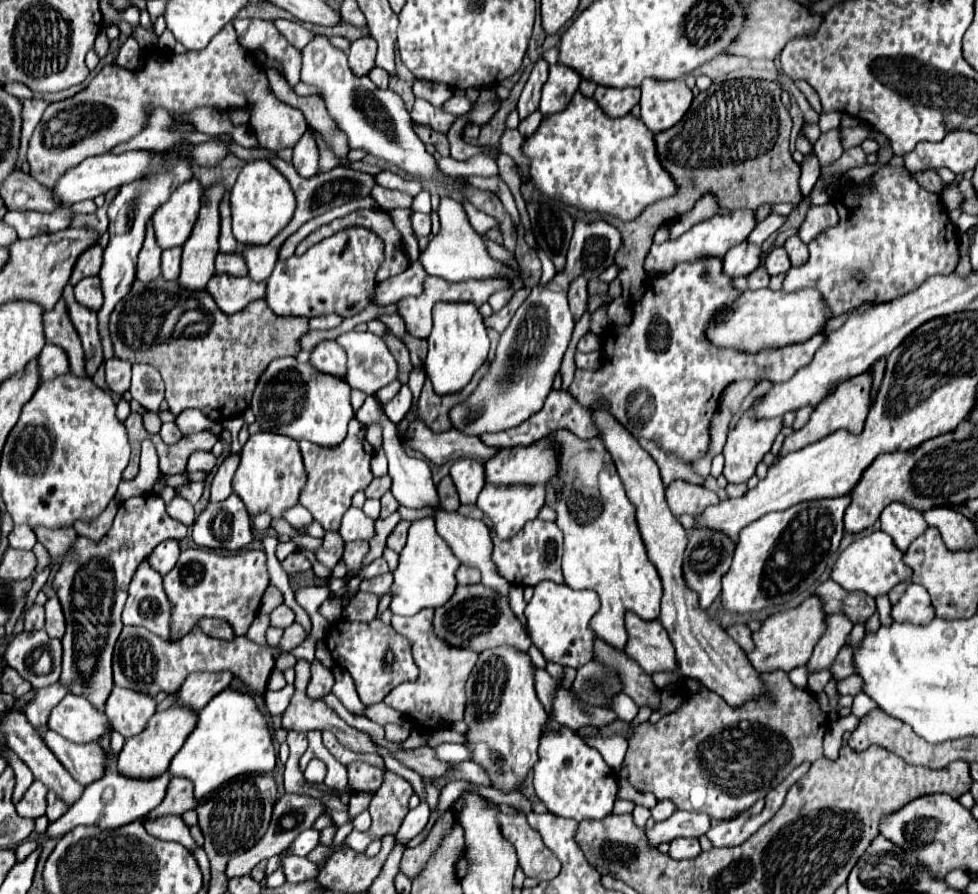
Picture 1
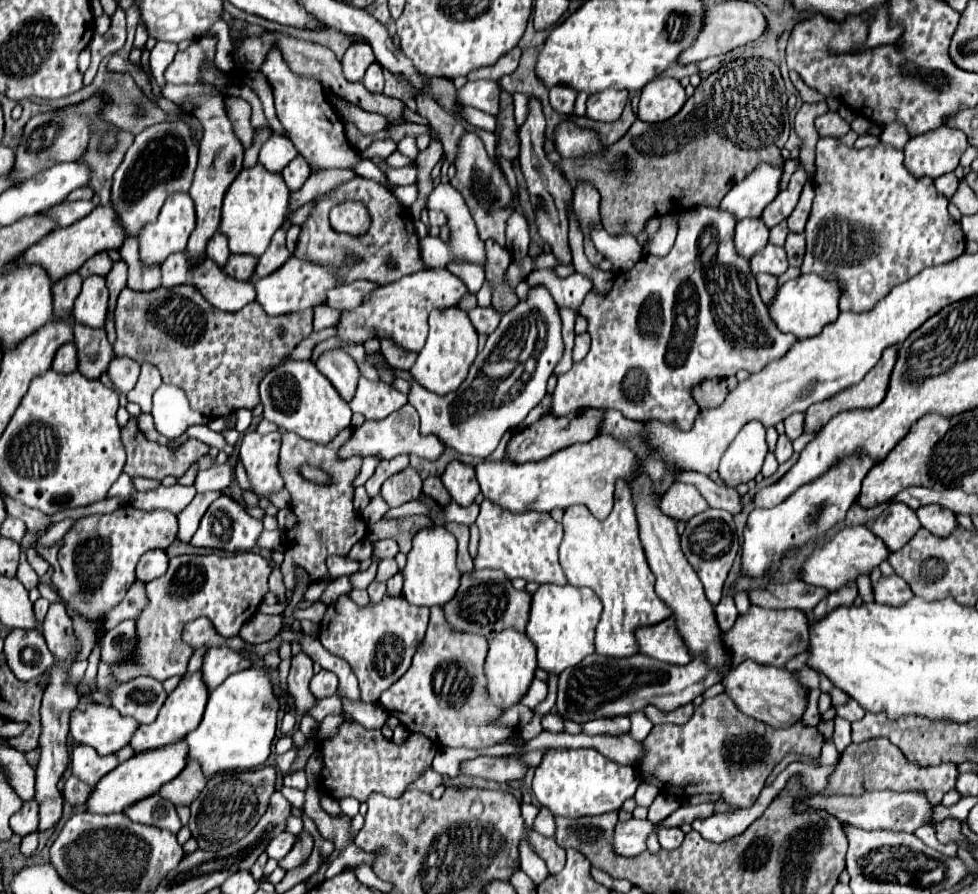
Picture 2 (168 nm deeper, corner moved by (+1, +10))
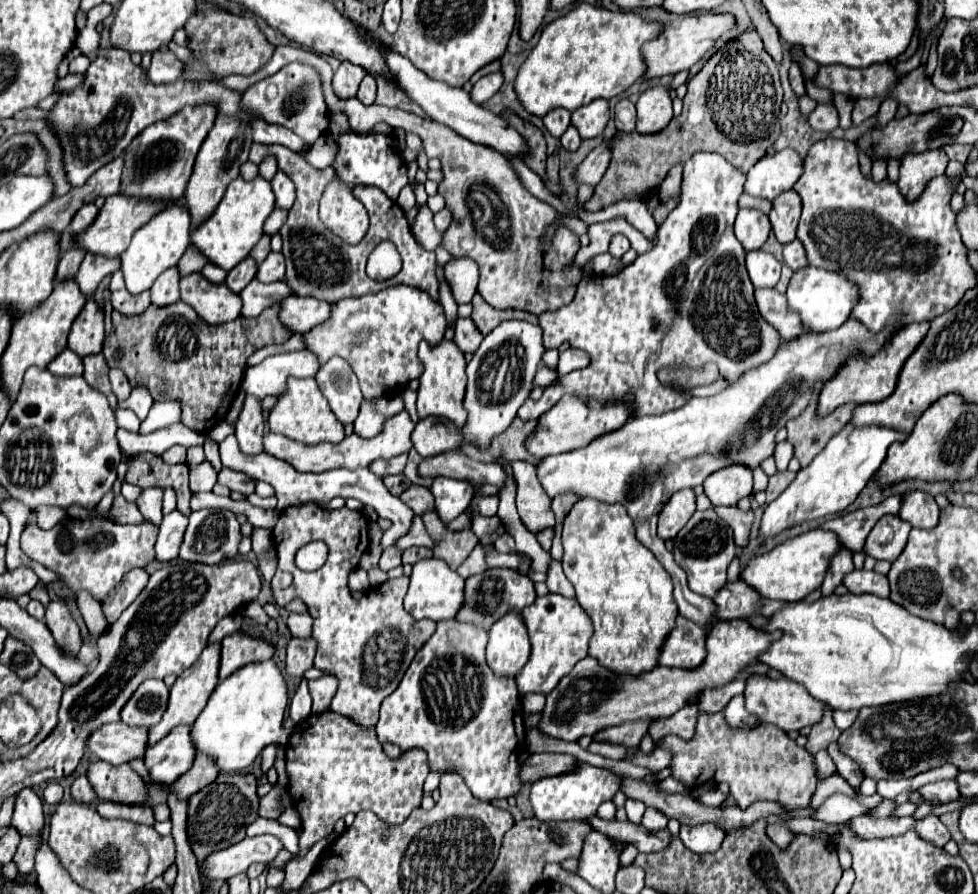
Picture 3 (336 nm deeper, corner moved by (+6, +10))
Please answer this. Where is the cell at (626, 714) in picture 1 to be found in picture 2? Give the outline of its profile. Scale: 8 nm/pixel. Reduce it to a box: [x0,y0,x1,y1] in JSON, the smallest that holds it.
[630,711,652,741]

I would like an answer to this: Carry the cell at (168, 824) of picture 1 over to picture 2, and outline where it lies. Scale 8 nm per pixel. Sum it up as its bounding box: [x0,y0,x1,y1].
[124,793,182,833]

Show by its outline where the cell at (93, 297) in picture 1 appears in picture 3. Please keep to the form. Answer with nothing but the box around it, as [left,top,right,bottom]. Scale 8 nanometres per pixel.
[67,299,105,357]

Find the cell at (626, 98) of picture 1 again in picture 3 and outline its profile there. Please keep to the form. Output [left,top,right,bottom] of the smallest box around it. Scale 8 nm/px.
[571,99,609,139]

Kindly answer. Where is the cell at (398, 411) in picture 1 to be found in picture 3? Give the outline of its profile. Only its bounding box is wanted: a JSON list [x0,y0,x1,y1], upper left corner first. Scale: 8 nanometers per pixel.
[355,395,403,439]

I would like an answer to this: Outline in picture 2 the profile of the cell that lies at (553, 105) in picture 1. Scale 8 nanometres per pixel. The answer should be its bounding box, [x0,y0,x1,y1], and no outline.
[550,85,576,115]

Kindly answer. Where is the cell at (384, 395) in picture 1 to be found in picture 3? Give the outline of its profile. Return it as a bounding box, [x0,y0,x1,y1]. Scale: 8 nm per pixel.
[403,390,418,424]

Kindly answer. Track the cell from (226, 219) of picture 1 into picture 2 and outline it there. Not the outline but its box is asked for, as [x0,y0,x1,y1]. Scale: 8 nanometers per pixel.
[206,231,230,267]

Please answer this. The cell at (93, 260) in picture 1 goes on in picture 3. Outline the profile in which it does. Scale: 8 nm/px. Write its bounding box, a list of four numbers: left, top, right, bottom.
[77,253,119,297]

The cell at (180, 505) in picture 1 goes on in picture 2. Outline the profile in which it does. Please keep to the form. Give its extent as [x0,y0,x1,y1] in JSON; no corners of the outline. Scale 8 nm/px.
[130,485,196,515]

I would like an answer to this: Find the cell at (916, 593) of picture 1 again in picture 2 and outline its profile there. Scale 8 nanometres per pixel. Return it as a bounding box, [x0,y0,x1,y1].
[872,575,914,607]

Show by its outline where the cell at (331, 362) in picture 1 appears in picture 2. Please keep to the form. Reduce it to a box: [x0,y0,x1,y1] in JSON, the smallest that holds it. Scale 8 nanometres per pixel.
[316,349,360,401]

